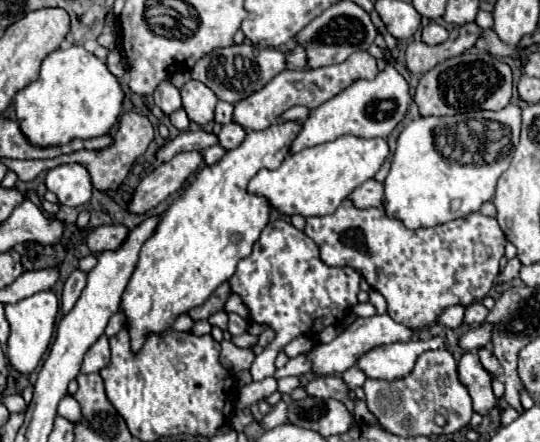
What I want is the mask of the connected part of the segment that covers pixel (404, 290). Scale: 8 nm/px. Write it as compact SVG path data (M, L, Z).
M343 200L333 214L309 218L305 224L305 234L319 246L319 256L327 266L351 266L359 270L369 286L385 296L389 316L413 330L433 326L439 314L449 306L469 306L477 300L483 300L499 274L499 260L505 254L505 234L501 232L497 220L487 218L481 212L473 212L467 218L459 218L441 226L409 230L401 220L389 218L381 208L361 210L353 206L353 202Z

